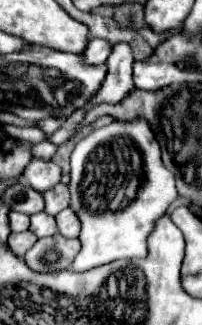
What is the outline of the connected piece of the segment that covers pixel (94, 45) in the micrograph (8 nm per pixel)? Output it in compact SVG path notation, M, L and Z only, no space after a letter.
M90 39L88 47L86 47L86 51L84 51L86 61L88 61L88 63L94 63L94 65L104 63L110 53L112 53L112 45L110 45L108 41L104 41L104 39Z

